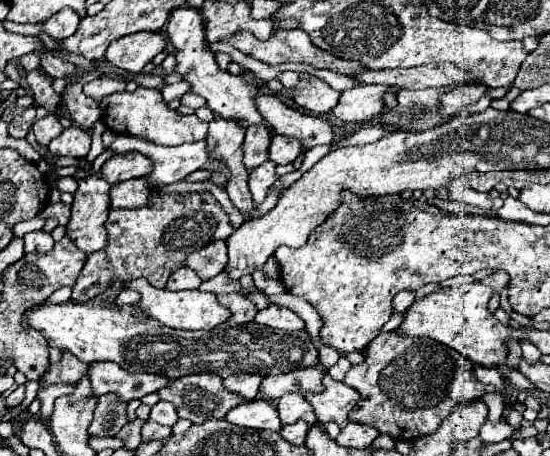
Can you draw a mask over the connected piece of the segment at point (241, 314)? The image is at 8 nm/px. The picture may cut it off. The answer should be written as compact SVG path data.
M224 294L224 296L218 296L218 302L230 308L230 322L234 324L252 322L258 312L258 308L250 300L246 300L242 294Z

